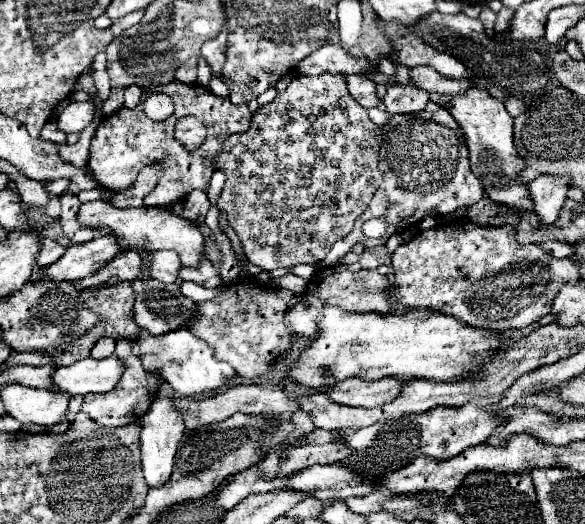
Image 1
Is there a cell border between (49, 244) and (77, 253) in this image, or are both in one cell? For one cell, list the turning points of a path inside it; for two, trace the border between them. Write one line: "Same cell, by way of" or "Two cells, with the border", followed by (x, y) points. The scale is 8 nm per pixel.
Two cells, with the border (42, 270), (46, 266), (49, 266), (50, 264), (54, 264), (54, 262), (57, 262), (66, 253), (66, 249)

